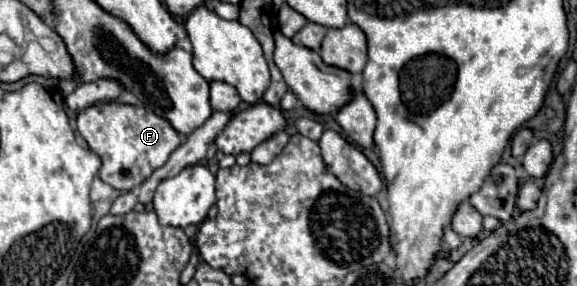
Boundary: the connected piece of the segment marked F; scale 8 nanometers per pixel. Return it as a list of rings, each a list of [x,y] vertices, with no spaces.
[[[122,102],[96,104],[78,112],[78,132],[102,160],[100,180],[124,192],[138,188],[182,144],[182,136],[168,124],[168,120],[144,106]]]

